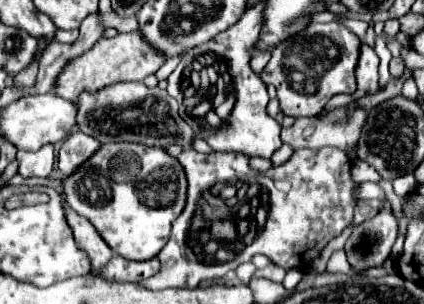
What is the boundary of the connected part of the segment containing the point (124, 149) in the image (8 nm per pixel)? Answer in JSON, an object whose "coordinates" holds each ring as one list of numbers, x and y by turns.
{"coordinates":[[103,144,95,152,95,156,91,156,91,160,83,162,83,166,79,166,79,170,71,174,71,178,63,178,61,184,65,190,65,204,79,216,87,218,113,252,131,260,155,258,169,240,171,222,185,208,187,178,181,164,177,162,177,158,171,158,163,148,147,148,143,144]]}

